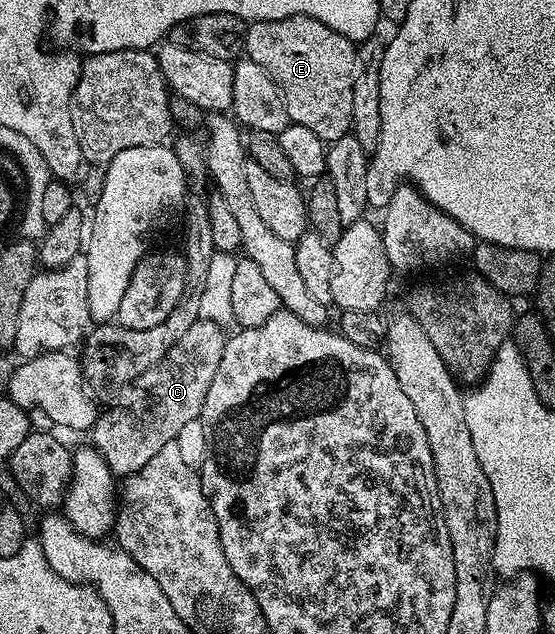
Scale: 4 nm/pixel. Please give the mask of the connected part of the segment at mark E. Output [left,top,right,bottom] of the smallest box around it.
[245,16,356,140]

